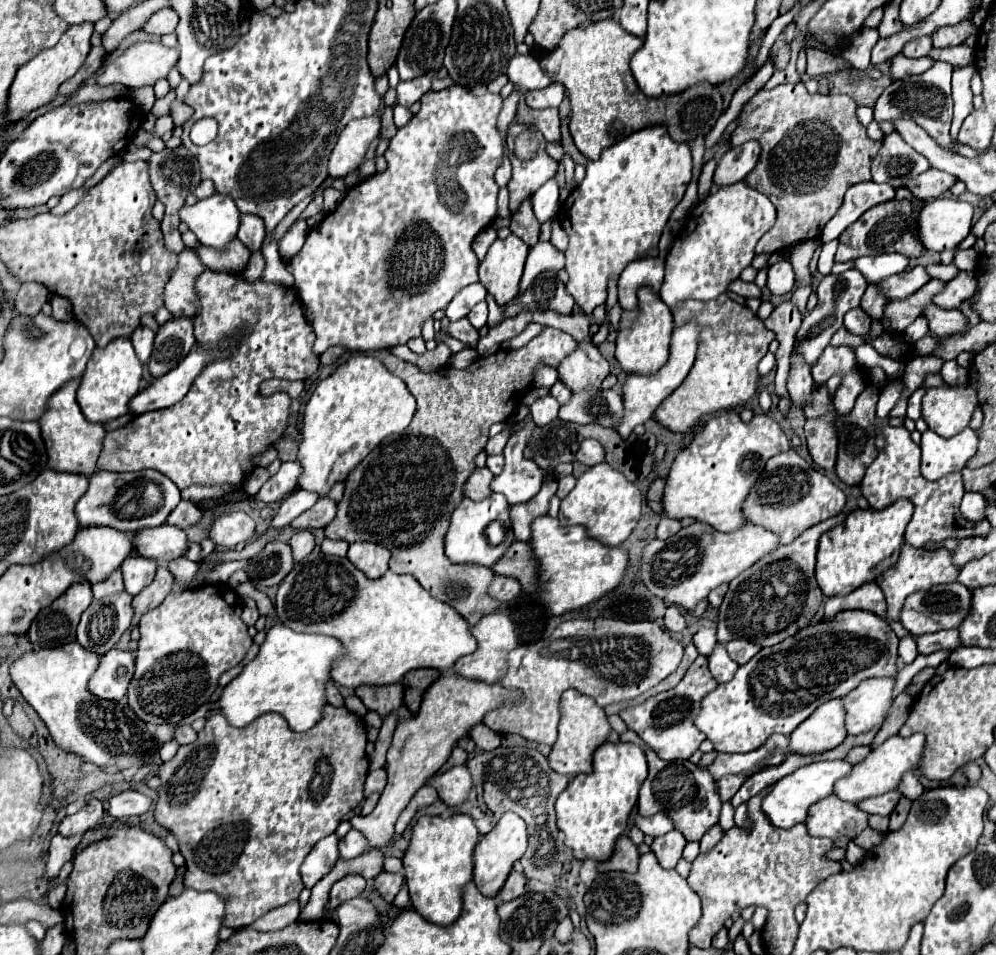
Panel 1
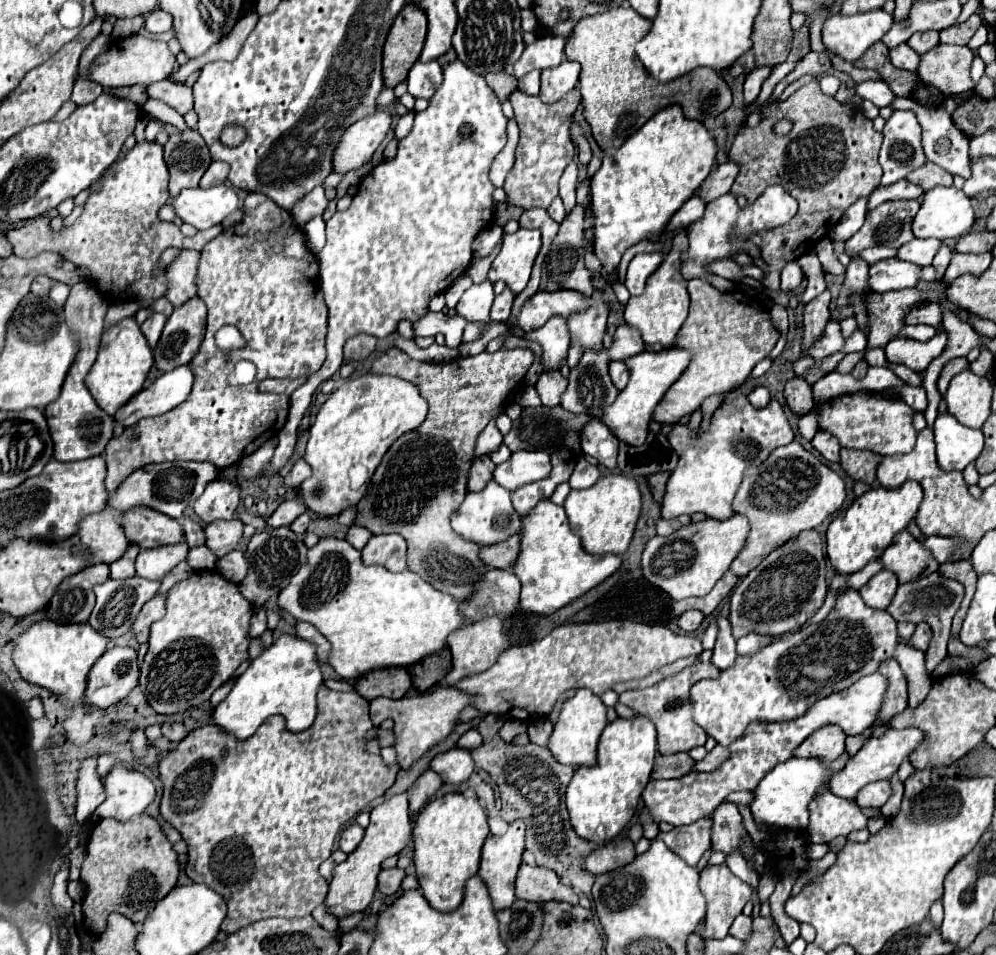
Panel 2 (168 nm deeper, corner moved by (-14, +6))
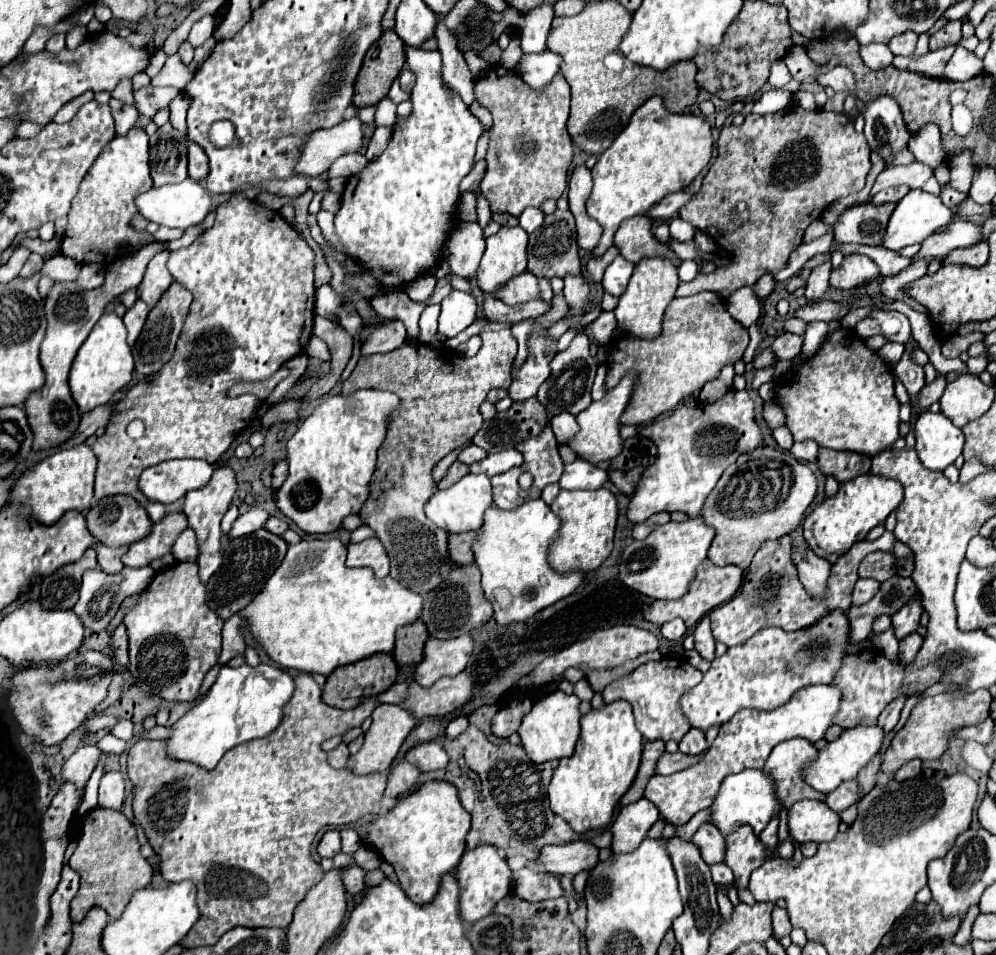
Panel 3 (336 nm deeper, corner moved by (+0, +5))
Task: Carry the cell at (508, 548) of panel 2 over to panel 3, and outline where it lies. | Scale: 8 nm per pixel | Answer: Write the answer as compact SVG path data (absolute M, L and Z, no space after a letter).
M461 532L461 534L449 534L449 558L455 564L473 564L473 550L471 544L475 540L475 532Z

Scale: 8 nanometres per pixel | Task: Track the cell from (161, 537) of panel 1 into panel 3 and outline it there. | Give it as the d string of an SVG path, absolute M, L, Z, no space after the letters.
M113 494L93 502L85 518L97 542L111 548L141 540L153 526L145 508L127 494Z

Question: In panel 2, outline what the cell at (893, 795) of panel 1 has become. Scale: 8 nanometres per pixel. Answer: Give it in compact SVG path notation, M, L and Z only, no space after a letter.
M875 781L867 787L863 787L859 791L859 795L855 797L855 801L861 807L883 807L889 801L891 793L893 793L893 789L891 789L889 781Z

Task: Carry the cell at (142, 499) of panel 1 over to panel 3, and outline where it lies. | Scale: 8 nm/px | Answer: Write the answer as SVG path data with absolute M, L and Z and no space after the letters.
M165 460L141 474L139 488L151 502L171 504L189 490L205 486L211 474L213 466L203 460Z

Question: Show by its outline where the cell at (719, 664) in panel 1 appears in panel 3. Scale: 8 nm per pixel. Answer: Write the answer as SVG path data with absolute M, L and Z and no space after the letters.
M709 616L701 618L701 622L697 624L695 632L695 650L705 658L705 660L713 660L715 658L715 640L711 634L711 626L709 626Z

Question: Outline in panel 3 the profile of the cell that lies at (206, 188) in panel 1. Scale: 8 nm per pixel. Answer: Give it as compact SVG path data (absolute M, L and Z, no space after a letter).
M189 142L187 144L187 156L189 156L189 176L193 180L201 180L207 176L209 172L209 164L207 164L207 154L205 150L195 144L195 142Z

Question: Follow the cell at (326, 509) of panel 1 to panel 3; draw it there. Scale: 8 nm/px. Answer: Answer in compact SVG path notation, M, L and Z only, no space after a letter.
M271 516L271 518L267 518L267 522L265 522L265 530L269 530L271 534L281 536L281 534L287 530L287 524L285 524L283 520L279 520L279 518Z

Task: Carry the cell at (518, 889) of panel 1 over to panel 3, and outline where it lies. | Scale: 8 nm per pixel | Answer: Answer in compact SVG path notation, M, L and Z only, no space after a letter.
M521 868L521 870L513 872L513 882L515 882L517 896L525 898L529 902L563 896L559 876L553 876L547 872L543 874L543 872L533 872L529 868Z

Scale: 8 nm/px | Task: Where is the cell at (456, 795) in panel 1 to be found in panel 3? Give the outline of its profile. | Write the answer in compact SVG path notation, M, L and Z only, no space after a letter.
M435 740L413 746L411 750L405 752L405 760L415 764L421 772L441 770L441 768L445 768L449 764L449 758L447 758L443 746L439 742L435 742Z

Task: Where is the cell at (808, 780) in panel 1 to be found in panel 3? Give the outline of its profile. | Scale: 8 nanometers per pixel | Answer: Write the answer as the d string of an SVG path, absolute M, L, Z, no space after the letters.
M743 770L739 774L729 774L721 782L721 790L717 792L713 806L711 806L709 822L713 826L717 826L723 836L731 834L733 830L737 830L743 824L749 824L759 835L761 830L769 824L771 816L775 816L779 812L779 808L781 808L781 804L775 796L773 778L765 776L761 770Z

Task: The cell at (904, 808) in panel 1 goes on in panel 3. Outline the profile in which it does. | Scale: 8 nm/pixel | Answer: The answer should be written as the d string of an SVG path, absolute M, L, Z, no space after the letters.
M915 758L915 760L907 762L905 766L901 766L901 770L895 772L895 780L901 782L901 780L907 780L907 778L915 778L919 774L919 770L921 770L921 760Z

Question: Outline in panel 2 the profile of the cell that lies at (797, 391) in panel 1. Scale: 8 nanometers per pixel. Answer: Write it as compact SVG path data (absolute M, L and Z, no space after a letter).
M823 291L819 297L815 297L811 303L807 303L805 309L803 309L803 345L801 345L801 353L805 357L811 355L809 349L821 339L823 329L827 327L827 323L831 319L829 303L831 303L831 293Z

